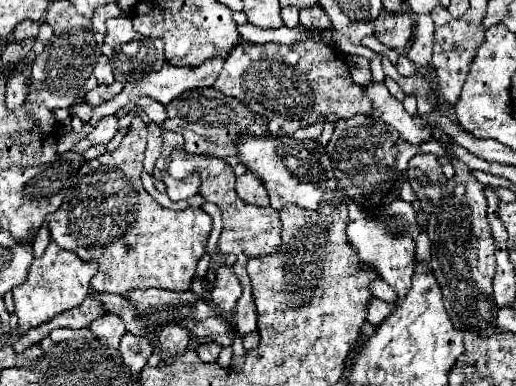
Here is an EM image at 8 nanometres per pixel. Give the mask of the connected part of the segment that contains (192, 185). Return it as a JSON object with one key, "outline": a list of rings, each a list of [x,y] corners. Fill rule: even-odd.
{"outline":[[[165,173],[165,187],[167,187],[167,195],[171,201],[181,201],[181,199],[189,199],[197,195],[199,185],[201,185],[199,175],[187,175],[183,179],[173,179]]]}

